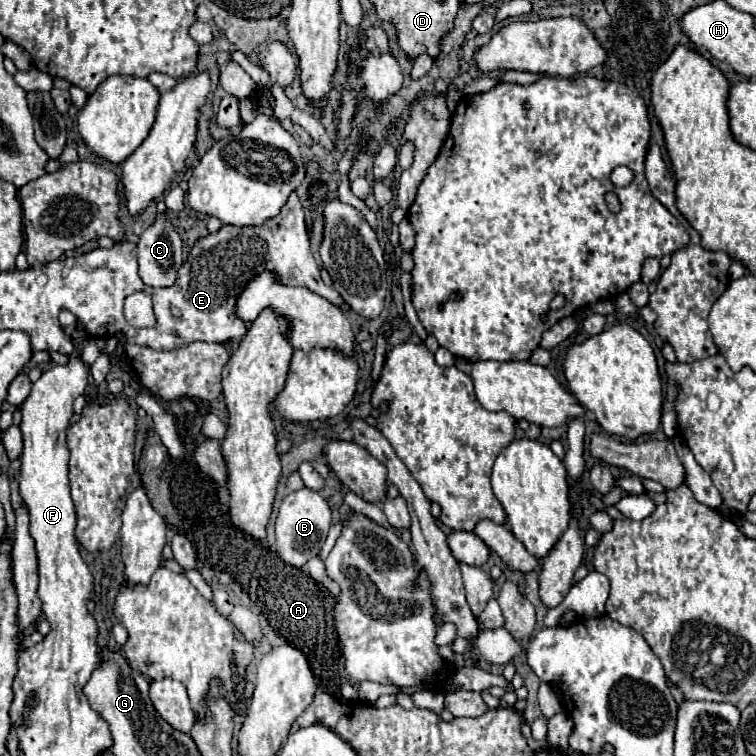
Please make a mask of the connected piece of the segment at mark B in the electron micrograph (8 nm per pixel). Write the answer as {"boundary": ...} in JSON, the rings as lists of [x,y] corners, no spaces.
{"boundary":[[[302,488],[296,492],[286,494],[286,498],[280,504],[280,512],[276,518],[276,548],[278,556],[296,568],[302,568],[310,558],[318,556],[330,528],[330,506],[328,502],[310,488]]]}

